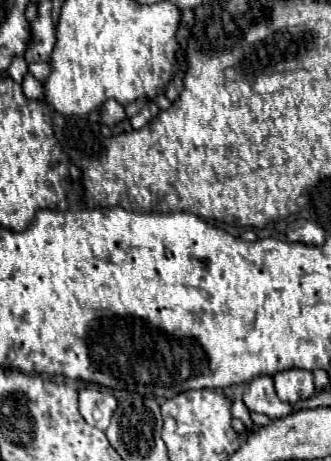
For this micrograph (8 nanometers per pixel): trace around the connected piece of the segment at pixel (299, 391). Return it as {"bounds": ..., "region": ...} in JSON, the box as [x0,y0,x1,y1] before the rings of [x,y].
{"bounds":[273,369,315,403],"region":[[[287,369],[273,377],[275,391],[281,401],[297,403],[301,399],[309,399],[315,393],[313,373],[305,369]]]}

